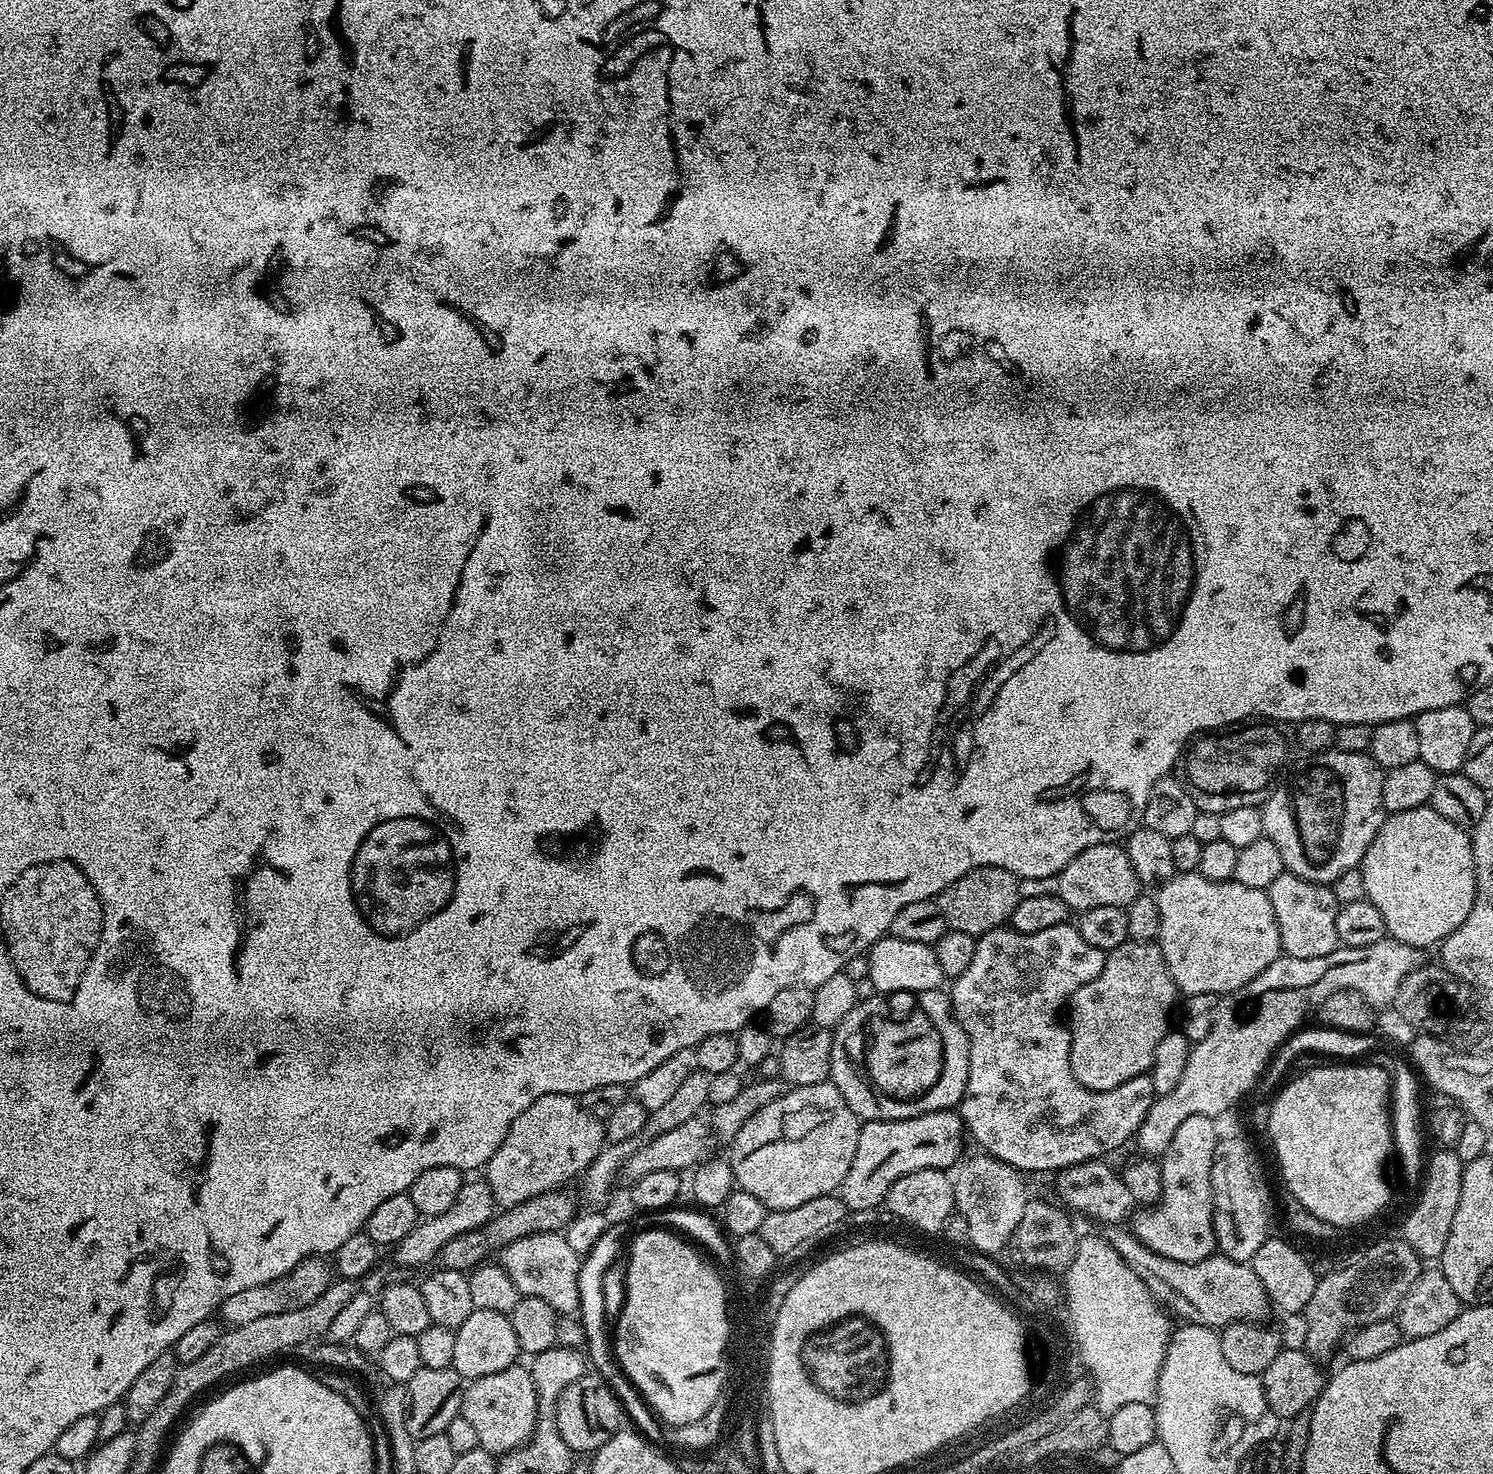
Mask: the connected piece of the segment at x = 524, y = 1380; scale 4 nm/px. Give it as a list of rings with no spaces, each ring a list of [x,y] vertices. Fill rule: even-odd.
[[[517,1362],[498,1370],[498,1374],[486,1374],[486,1378],[471,1381],[464,1389],[460,1415],[470,1422],[478,1434],[480,1447],[492,1456],[501,1457],[516,1448],[523,1448],[532,1438],[534,1422],[538,1418],[538,1394],[534,1390],[531,1367]]]

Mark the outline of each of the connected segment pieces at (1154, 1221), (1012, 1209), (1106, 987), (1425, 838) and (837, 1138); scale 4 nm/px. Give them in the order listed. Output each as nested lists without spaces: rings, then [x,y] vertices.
[[[1191,1116],[1186,1118],[1186,1122],[1182,1122],[1182,1126],[1178,1126],[1178,1130],[1174,1130],[1174,1138],[1170,1138],[1170,1146],[1159,1161],[1162,1170],[1162,1194],[1159,1201],[1151,1206],[1141,1207],[1130,1220],[1133,1236],[1138,1237],[1152,1252],[1174,1258],[1178,1262],[1202,1262],[1217,1251],[1212,1229],[1214,1205],[1210,1182],[1210,1170],[1214,1166],[1214,1150],[1218,1139],[1216,1124],[1217,1121],[1211,1116]]]
[[[987,1154],[976,1155],[980,1156],[973,1160],[965,1159],[955,1169],[952,1185],[956,1211],[962,1214],[962,1218],[966,1218],[966,1223],[970,1226],[968,1244],[975,1251],[1000,1254],[1007,1249],[1014,1229],[1018,1227],[1018,1221],[1026,1211],[1030,1193],[1024,1185],[1025,1177],[1016,1168]]]
[[[1137,940],[1118,946],[1112,952],[1107,953],[1104,958],[1104,965],[1102,966],[1102,974],[1098,974],[1098,978],[1094,978],[1094,982],[1086,982],[1086,986],[1082,986],[1077,992],[1072,995],[1070,1001],[1070,1012],[1072,1008],[1072,1020],[1070,1019],[1070,1031],[1072,1034],[1072,1041],[1070,1042],[1070,1066],[1074,1078],[1082,1086],[1086,1086],[1095,1092],[1102,1090],[1114,1090],[1114,1086],[1122,1086],[1122,1082],[1130,1082],[1130,1078],[1135,1076],[1145,1075],[1152,1067],[1152,1055],[1158,1046],[1158,1042],[1162,1042],[1162,1038],[1170,1031],[1170,1024],[1168,1019],[1173,1019],[1174,1009],[1178,1004],[1178,989],[1176,983],[1172,981],[1170,970],[1164,961],[1164,955],[1160,953],[1159,943],[1153,942],[1150,944],[1143,944]]]
[[[1430,806],[1393,812],[1378,830],[1374,842],[1366,850],[1360,861],[1362,878],[1366,878],[1366,899],[1382,914],[1391,939],[1409,944],[1421,950],[1439,945],[1470,914],[1476,897],[1476,867],[1472,853],[1472,837],[1469,829],[1454,826],[1447,818],[1442,818]]]
[[[825,1082],[801,1088],[789,1087],[784,1096],[758,1110],[730,1141],[732,1153],[727,1153],[726,1159],[732,1163],[736,1188],[754,1194],[754,1198],[769,1210],[794,1210],[794,1206],[802,1206],[802,1202],[833,1195],[846,1178],[850,1162],[854,1162],[861,1123],[835,1084]]]

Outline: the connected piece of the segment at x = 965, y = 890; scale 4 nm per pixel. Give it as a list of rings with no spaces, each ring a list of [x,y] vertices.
[[[982,866],[970,870],[970,874],[962,874],[958,882],[950,882],[950,886],[935,897],[935,901],[951,931],[979,938],[990,930],[1005,927],[1011,921],[1014,906],[1018,906],[1021,897],[1019,884],[1020,880],[1015,874],[1002,870],[1002,866]]]

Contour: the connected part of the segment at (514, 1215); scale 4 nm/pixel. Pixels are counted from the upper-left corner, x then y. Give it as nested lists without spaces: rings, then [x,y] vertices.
[[[568,1190],[547,1192],[530,1198],[530,1202],[522,1202],[518,1206],[501,1211],[486,1226],[446,1242],[446,1246],[440,1251],[438,1257],[439,1267],[467,1273],[477,1264],[485,1263],[491,1257],[488,1256],[491,1252],[499,1253],[510,1242],[518,1242],[518,1238],[526,1238],[530,1234],[542,1234],[543,1232],[559,1232],[567,1228],[570,1221],[578,1215],[578,1207],[576,1208],[575,1198],[564,1191]]]

